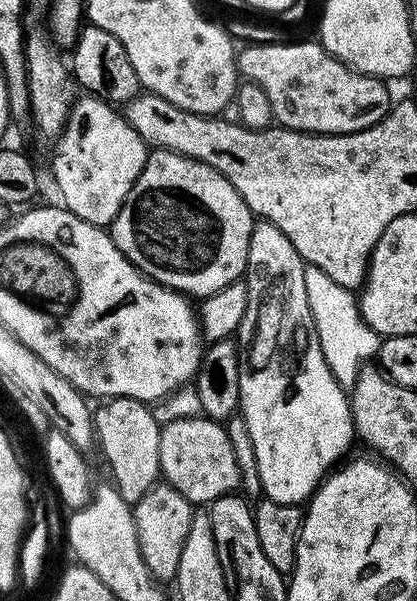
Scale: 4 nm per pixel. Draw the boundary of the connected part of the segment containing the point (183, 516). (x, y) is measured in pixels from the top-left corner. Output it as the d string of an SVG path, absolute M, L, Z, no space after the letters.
M159 483L132 508L140 555L147 564L148 571L158 582L173 582L178 576L180 551L184 551L184 539L188 539L188 527L194 518L195 506L171 485Z

